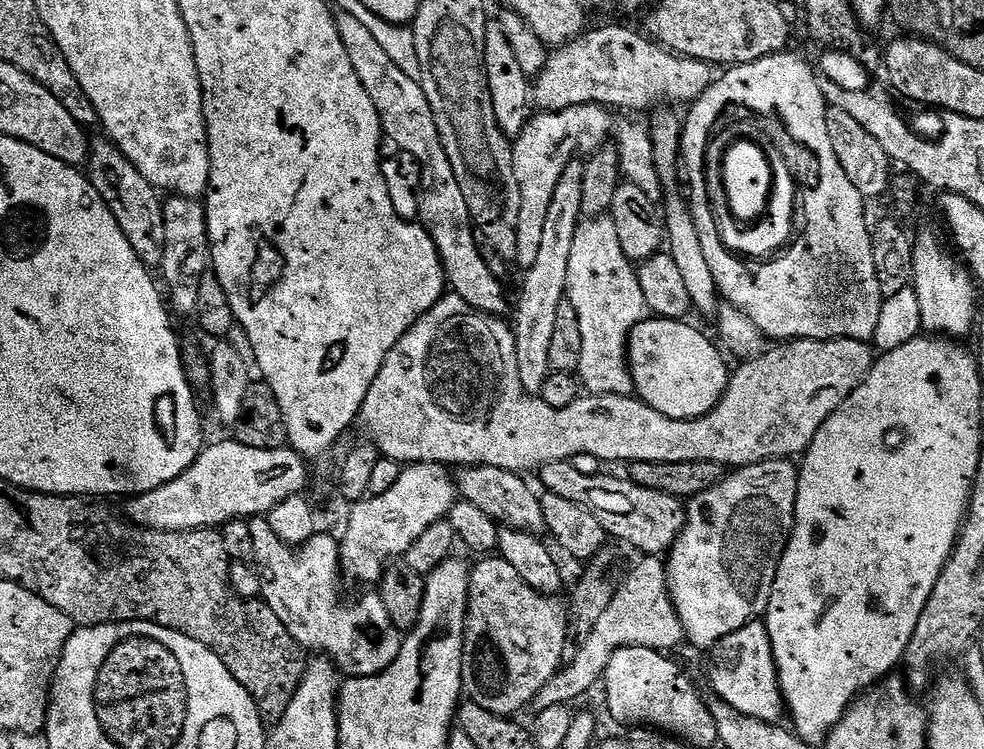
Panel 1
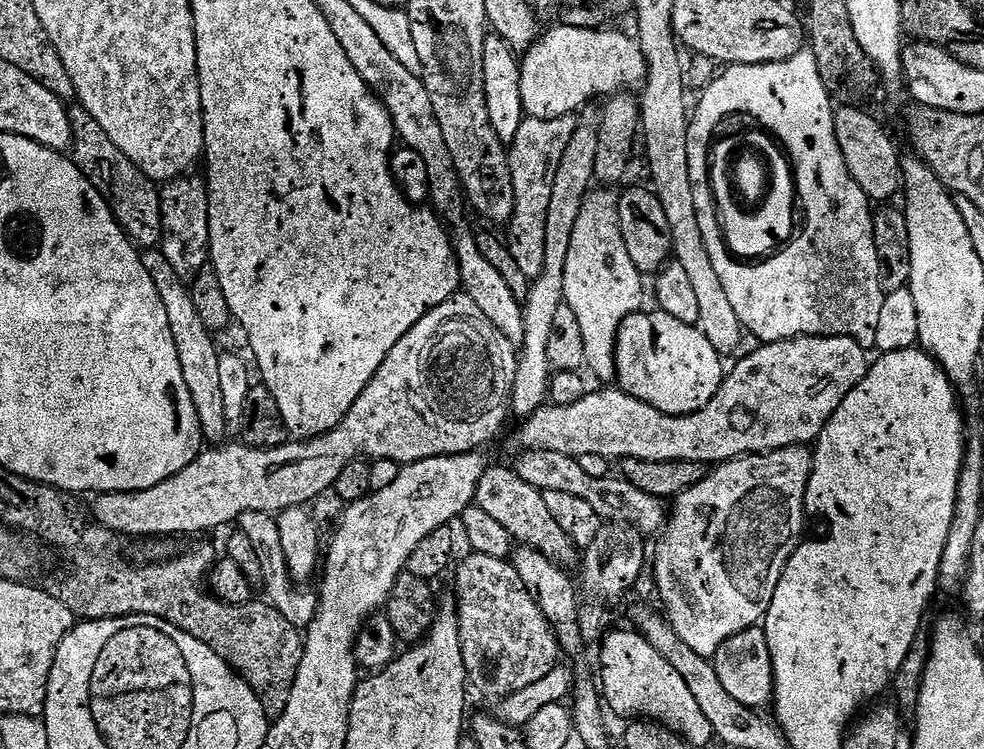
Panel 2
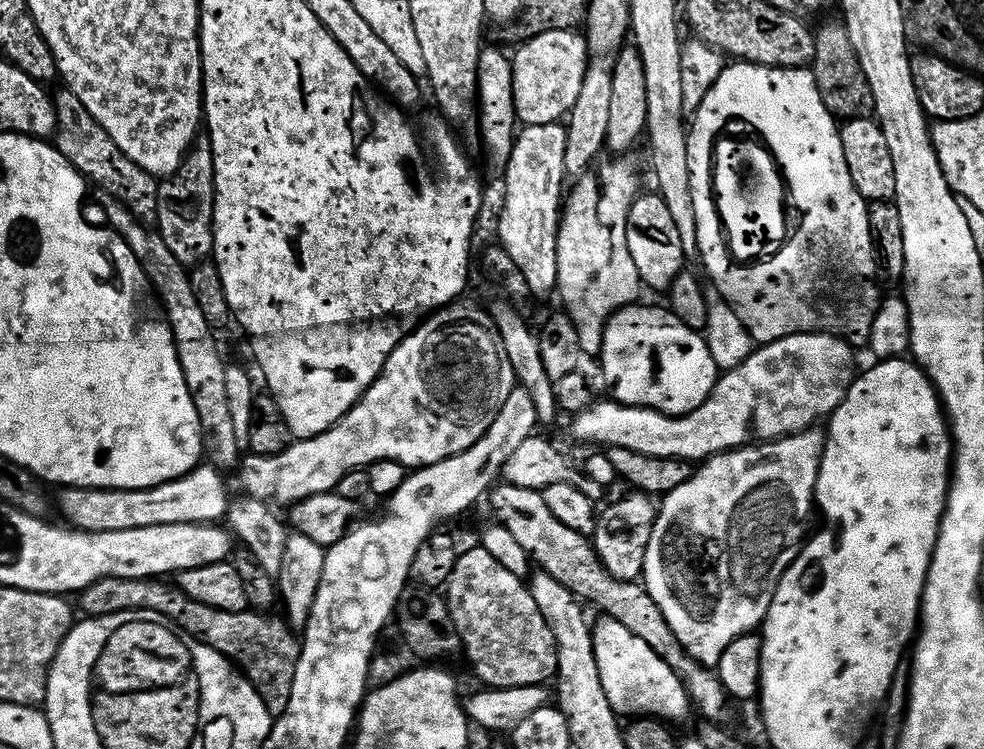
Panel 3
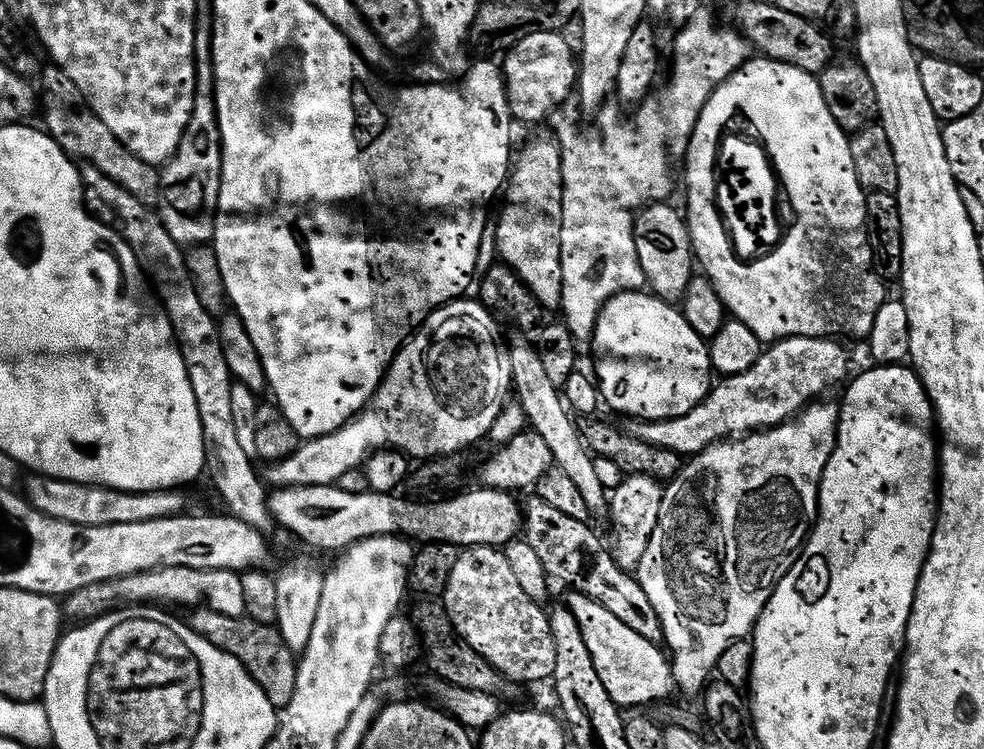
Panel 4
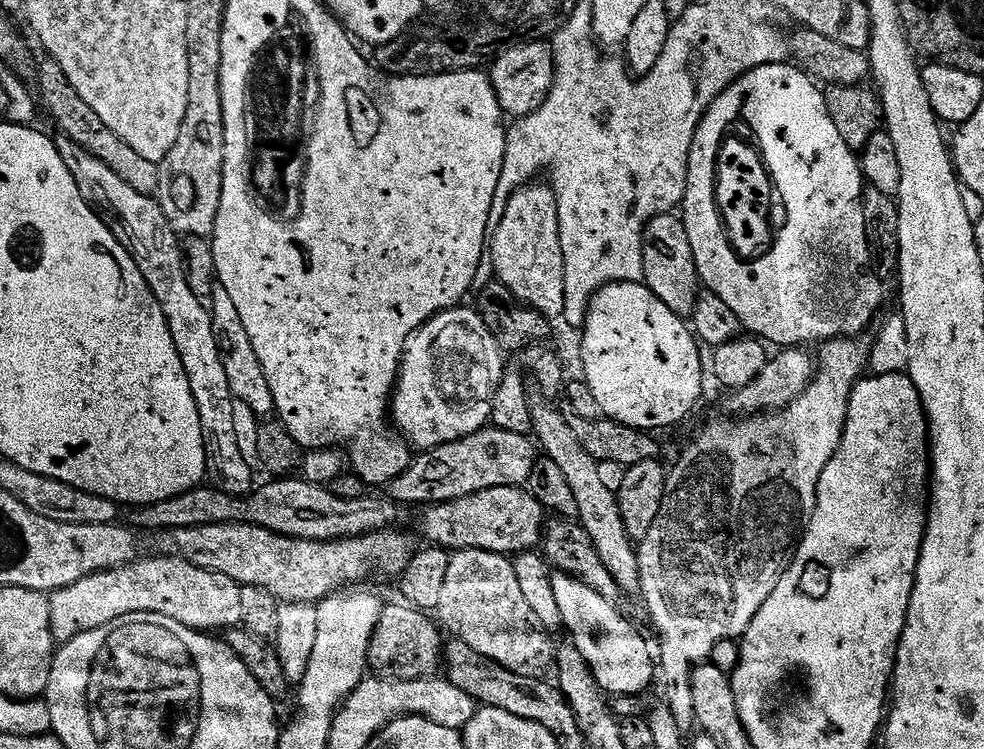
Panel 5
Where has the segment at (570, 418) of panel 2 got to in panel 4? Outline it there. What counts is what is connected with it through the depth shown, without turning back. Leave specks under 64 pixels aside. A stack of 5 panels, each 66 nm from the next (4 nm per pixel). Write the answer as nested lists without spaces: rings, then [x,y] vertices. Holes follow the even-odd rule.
[[[795,336],[789,340],[777,340],[763,349],[757,364],[750,370],[721,379],[709,391],[707,398],[690,410],[690,414],[673,420],[632,422],[627,425],[626,431],[629,436],[655,448],[665,448],[677,452],[681,458],[691,458],[722,440],[787,424],[809,404],[827,397],[824,395],[831,388],[838,387],[840,383],[843,385],[849,379],[848,356],[840,344],[843,343],[823,336]]]

